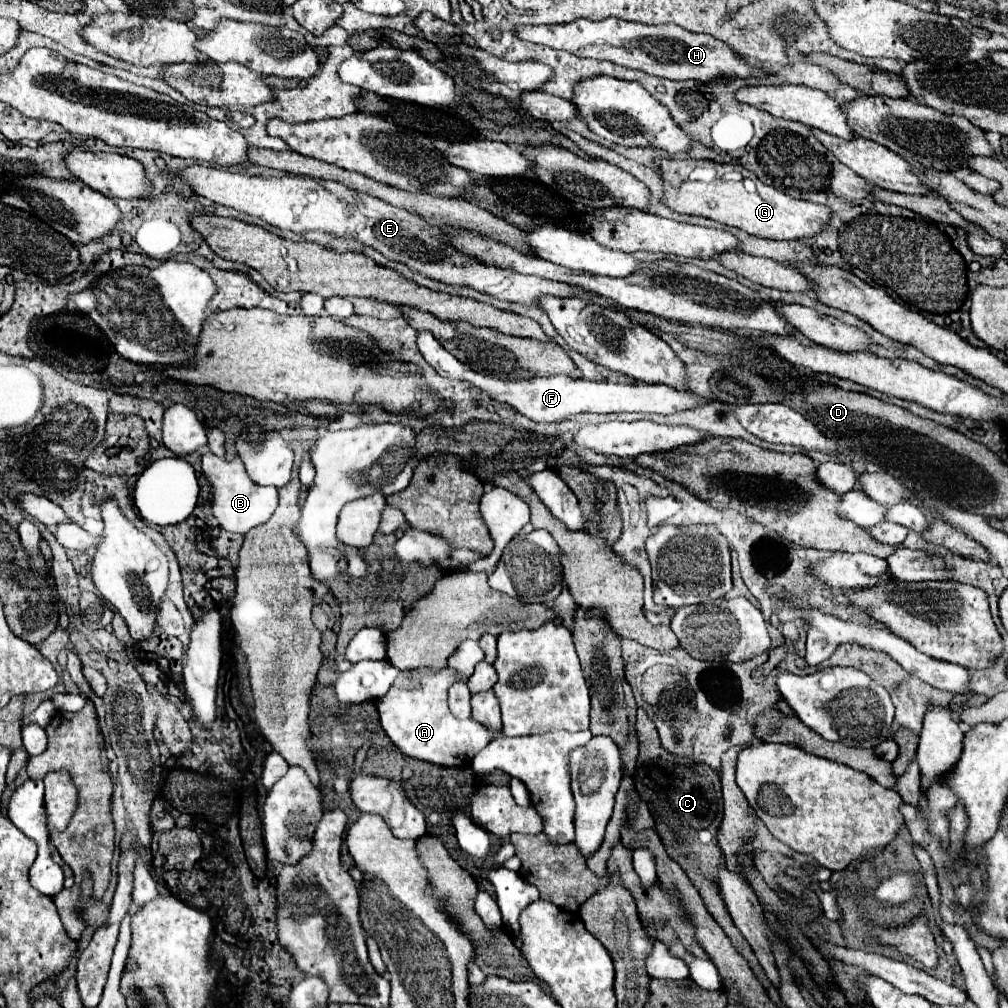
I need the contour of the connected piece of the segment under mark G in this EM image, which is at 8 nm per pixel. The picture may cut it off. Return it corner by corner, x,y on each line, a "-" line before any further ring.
658,159
658,167
664,179
664,199
670,209
688,215
704,215
756,237
784,241
814,237
826,229
826,219
830,219
830,209
826,205
794,199
764,185
752,171
734,163
720,165
708,159

